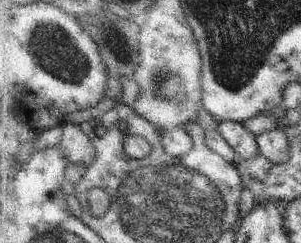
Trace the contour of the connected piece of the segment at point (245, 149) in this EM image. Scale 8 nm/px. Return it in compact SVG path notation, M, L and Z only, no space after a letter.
M225 120L219 123L219 128L239 156L252 158L259 153L258 135L247 127L246 122Z

